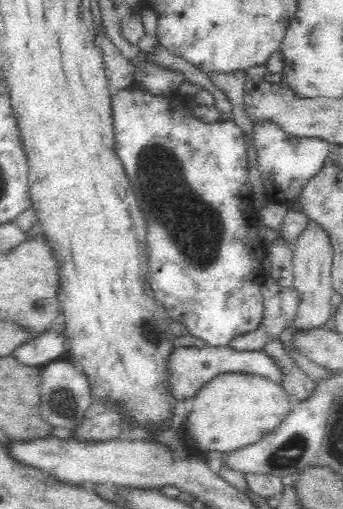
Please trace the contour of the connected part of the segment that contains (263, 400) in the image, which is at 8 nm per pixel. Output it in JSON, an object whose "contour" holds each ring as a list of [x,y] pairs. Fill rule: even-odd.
{"contour":[[[224,373],[214,377],[204,385],[193,399],[193,409],[185,422],[188,435],[193,437],[201,450],[231,452],[247,445],[252,445],[268,436],[279,424],[292,412],[288,393],[281,387],[279,382],[272,378],[253,375],[250,373]]]}

